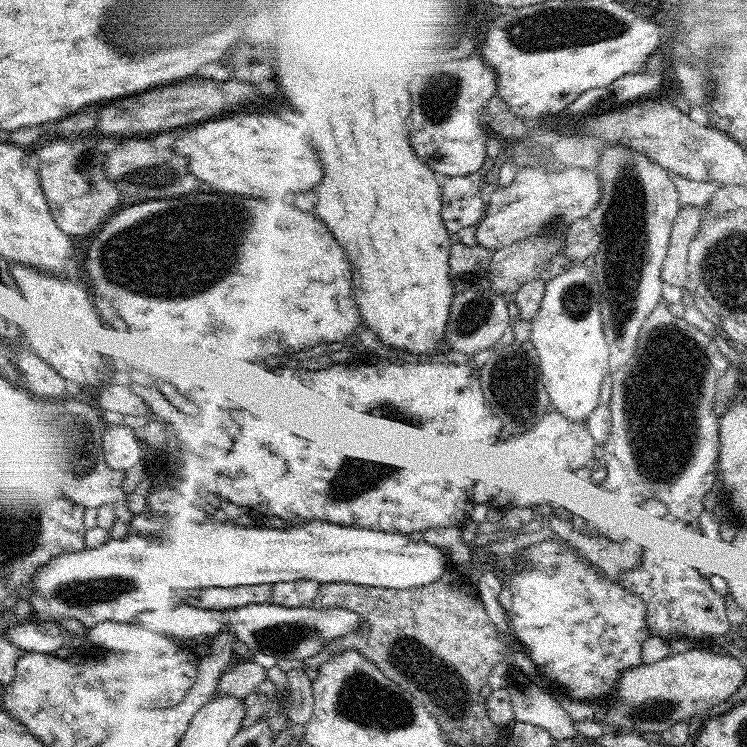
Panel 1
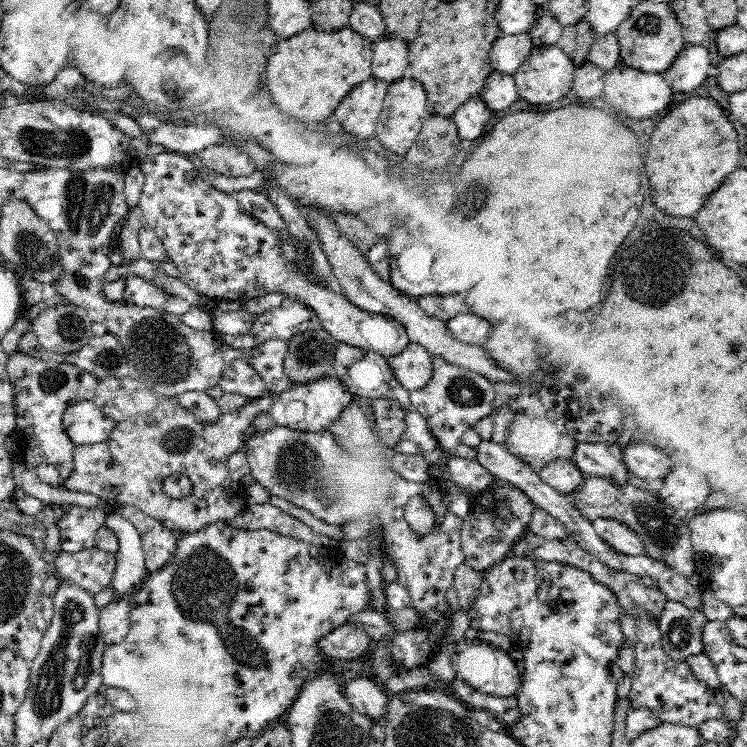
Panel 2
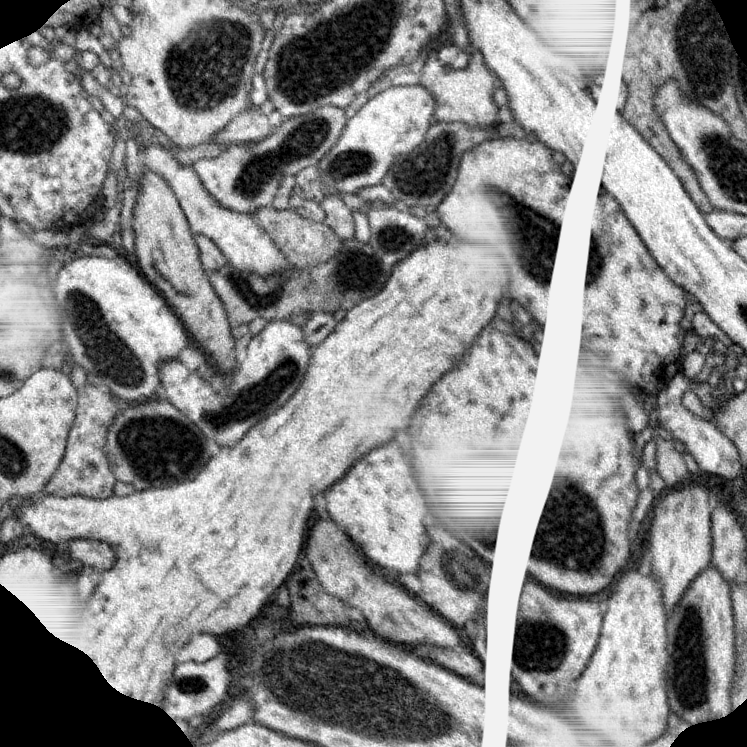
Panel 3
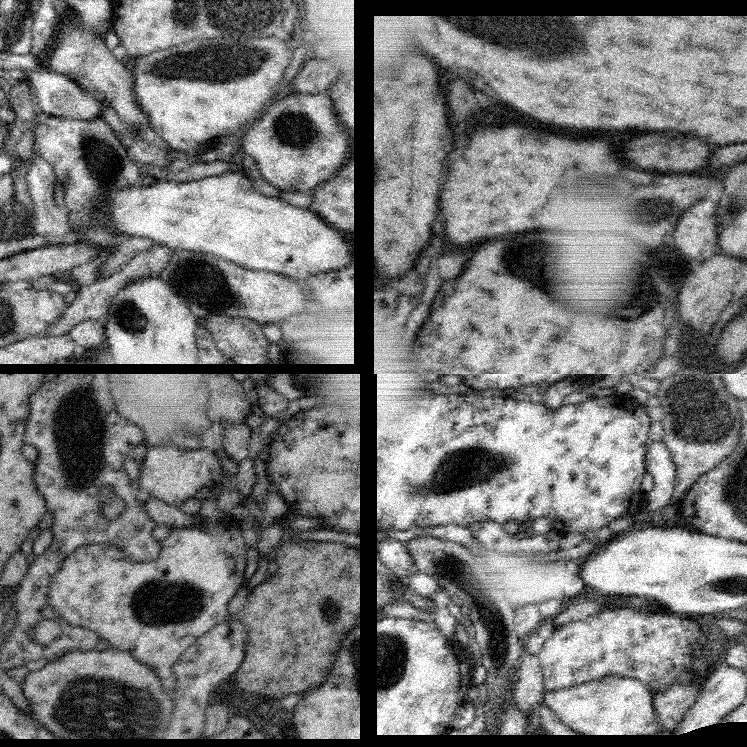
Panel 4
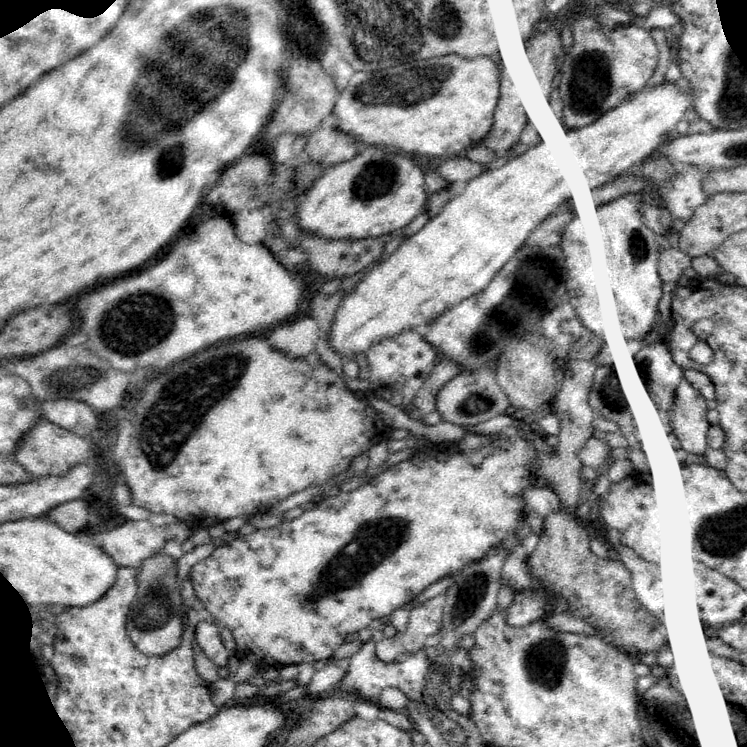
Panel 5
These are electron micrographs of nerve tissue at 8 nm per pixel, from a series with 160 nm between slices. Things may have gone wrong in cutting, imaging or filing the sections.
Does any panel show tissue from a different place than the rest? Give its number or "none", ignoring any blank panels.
2

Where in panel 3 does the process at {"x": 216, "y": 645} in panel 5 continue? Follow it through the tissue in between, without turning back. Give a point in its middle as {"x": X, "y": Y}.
{"x": 716, "y": 453}

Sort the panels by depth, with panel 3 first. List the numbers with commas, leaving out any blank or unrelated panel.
3, 1, 4, 5

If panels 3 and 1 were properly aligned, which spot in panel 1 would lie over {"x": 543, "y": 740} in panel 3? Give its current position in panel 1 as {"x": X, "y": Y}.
{"x": 16, "y": 111}

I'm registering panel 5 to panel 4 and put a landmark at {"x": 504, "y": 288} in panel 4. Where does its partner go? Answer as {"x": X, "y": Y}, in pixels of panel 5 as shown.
{"x": 271, "y": 373}

